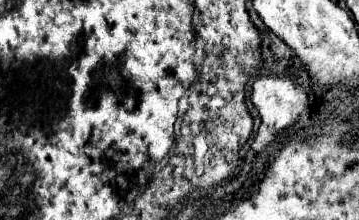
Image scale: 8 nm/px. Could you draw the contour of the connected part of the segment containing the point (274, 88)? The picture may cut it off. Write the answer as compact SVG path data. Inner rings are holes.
M265 76L265 78L257 78L257 80L255 80L253 92L251 92L251 102L253 102L253 106L257 108L257 112L259 112L259 116L261 116L261 126L259 126L259 132L257 132L257 136L255 136L251 148L253 148L255 152L261 152L267 144L271 144L271 140L273 140L281 130L293 126L293 124L299 120L301 112L307 108L307 92L305 92L301 86L293 84L293 82L291 82L289 78L285 78L285 76Z

